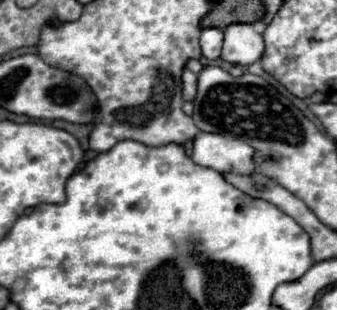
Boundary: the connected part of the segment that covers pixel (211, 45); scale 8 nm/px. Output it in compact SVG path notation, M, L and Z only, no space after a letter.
M204 28L200 36L200 46L202 46L202 56L208 60L220 58L222 52L222 40L224 32L220 28Z

